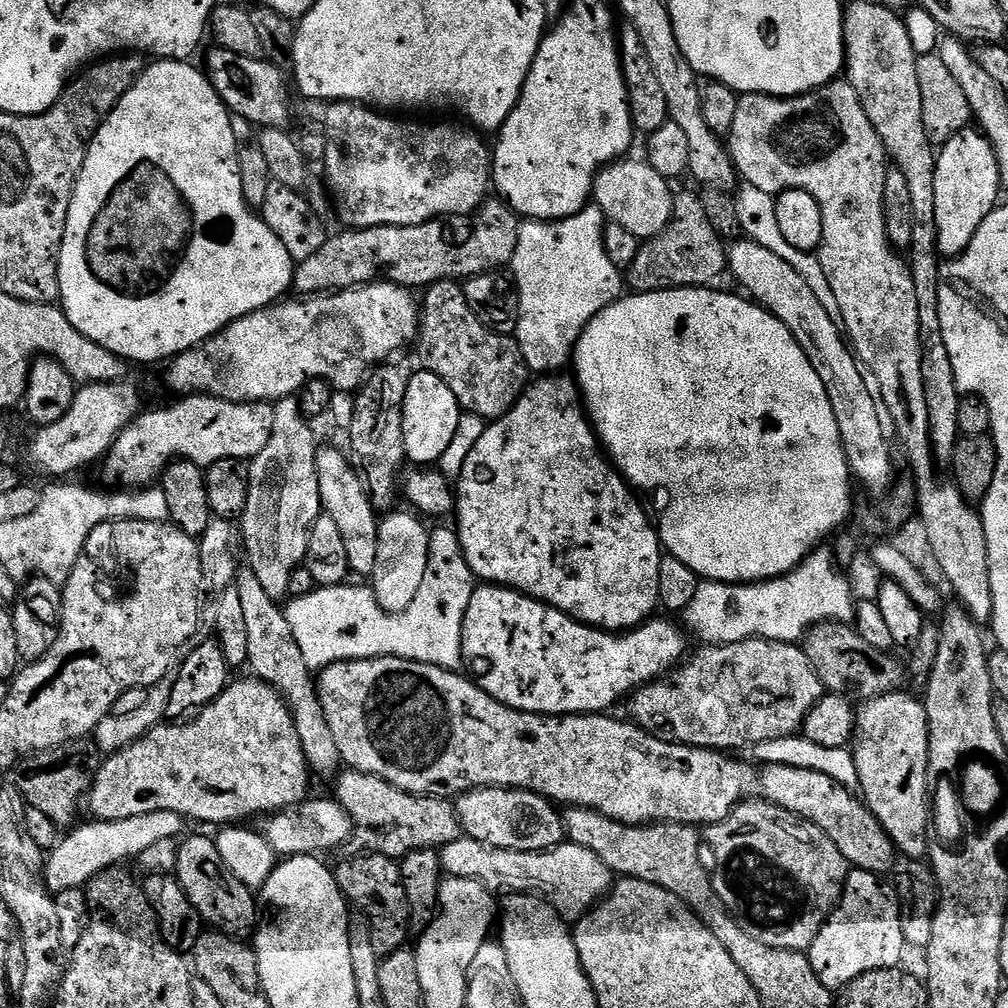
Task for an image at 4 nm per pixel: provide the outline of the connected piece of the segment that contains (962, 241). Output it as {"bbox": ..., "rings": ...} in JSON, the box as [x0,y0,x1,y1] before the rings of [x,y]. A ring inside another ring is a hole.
{"bbox":[934,127,1001,258],"rings":[[[975,127],[964,128],[939,149],[934,170],[934,218],[938,222],[939,254],[955,258],[978,234],[978,226],[1001,203],[1000,171],[994,146]]]}

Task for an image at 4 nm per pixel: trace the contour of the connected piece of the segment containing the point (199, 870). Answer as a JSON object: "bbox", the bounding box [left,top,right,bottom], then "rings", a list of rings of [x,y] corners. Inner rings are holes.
{"bbox":[174,835,258,938],"rings":[[[211,835],[190,836],[179,845],[174,871],[176,883],[182,886],[205,925],[237,938],[243,937],[243,932],[251,933],[258,924],[258,900],[253,889],[238,882],[238,878],[226,870],[226,862],[222,862],[222,854],[218,854],[218,846]]]}

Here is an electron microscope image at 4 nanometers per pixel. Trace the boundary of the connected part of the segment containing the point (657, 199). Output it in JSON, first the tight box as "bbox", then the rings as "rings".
{"bbox":[594,158,674,242],"rings":[[[621,158],[597,175],[594,203],[601,208],[611,223],[630,230],[642,242],[651,240],[665,228],[672,217],[674,188],[643,159]]]}

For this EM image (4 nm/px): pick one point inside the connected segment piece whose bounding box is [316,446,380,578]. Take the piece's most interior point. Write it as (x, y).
(343, 496)

